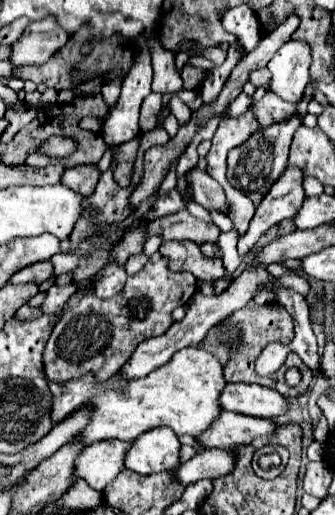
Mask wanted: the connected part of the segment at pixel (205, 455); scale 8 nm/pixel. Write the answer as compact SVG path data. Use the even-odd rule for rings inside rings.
M209 448L205 452L197 452L189 462L181 464L175 470L177 480L185 486L201 478L215 480L231 472L231 468L235 466L235 452L237 448Z

